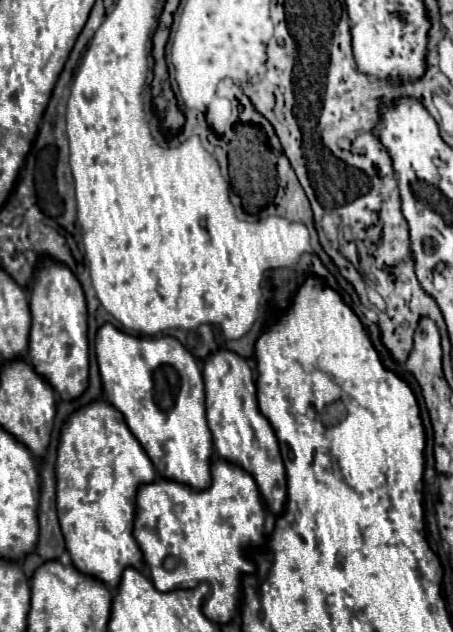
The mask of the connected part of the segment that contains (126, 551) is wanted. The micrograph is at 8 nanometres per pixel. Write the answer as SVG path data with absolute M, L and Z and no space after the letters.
M105 401L91 403L79 409L75 415L71 415L71 419L65 423L61 431L55 469L57 469L57 513L73 565L81 573L105 583L111 589L119 587L121 575L127 567L145 571L143 551L133 537L133 521L137 511L137 491L141 485L153 483L157 479L157 471L153 469L153 463L139 445L139 441L129 431L123 415L117 409L109 407L109 403Z

